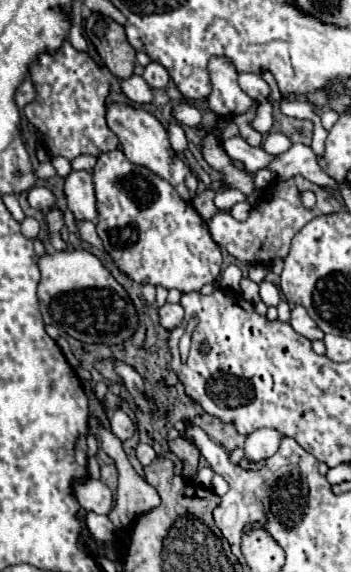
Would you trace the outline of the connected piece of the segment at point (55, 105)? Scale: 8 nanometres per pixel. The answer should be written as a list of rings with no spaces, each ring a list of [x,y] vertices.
[[[65,42],[55,54],[41,54],[31,66],[31,80],[37,98],[25,108],[25,116],[43,134],[51,156],[73,160],[79,154],[99,156],[119,146],[117,136],[105,122],[105,98],[111,80],[115,78],[107,68],[97,66],[87,52],[77,52],[69,42]]]

